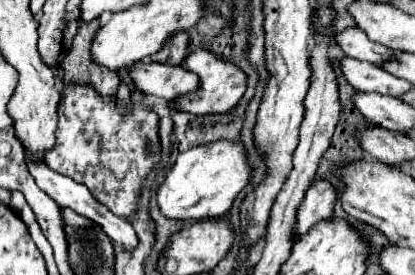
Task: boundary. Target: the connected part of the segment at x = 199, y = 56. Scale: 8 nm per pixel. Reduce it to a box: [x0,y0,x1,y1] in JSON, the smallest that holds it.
[171,50,247,116]

